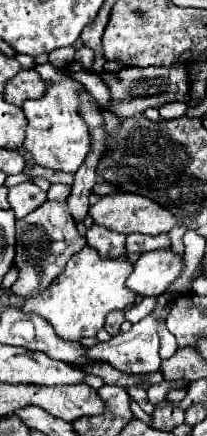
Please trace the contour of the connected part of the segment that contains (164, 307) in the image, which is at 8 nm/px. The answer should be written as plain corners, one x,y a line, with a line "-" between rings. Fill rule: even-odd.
174,291
174,293
162,293
158,295
158,301
156,301
156,307
152,309
150,315
146,315
142,321
134,323
132,329
128,333
118,333
116,337
112,337
110,341
106,343
98,343
90,349
86,349
86,357
94,359
94,361
106,361
110,363
114,369
122,371
122,373
132,373
132,375
148,375
148,373
156,373
160,369
160,355
158,355
158,345
160,345
160,339
158,339
158,323
162,319
168,317
170,313
170,305
174,305
174,297
180,297
182,291

